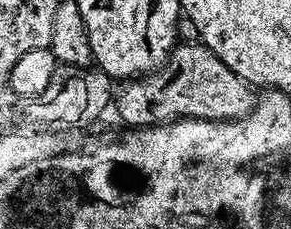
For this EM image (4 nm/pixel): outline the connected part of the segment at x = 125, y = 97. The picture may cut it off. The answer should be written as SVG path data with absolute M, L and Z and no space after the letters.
M192 41L192 43L180 42L173 48L173 50L171 50L171 56L169 56L169 58L167 58L167 60L155 71L151 72L149 75L140 75L130 81L124 82L122 87L123 92L121 92L120 95L118 92L113 107L114 110L119 110L120 117L127 122L126 126L131 129L136 127L157 127L160 123L171 123L175 119L244 119L244 117L246 117L246 115L257 105L257 95L253 90L252 84L247 83L237 73L233 73L233 69L229 69L225 65L225 61L221 61L221 57L217 57L217 53L213 53L205 46L205 44L198 41Z

